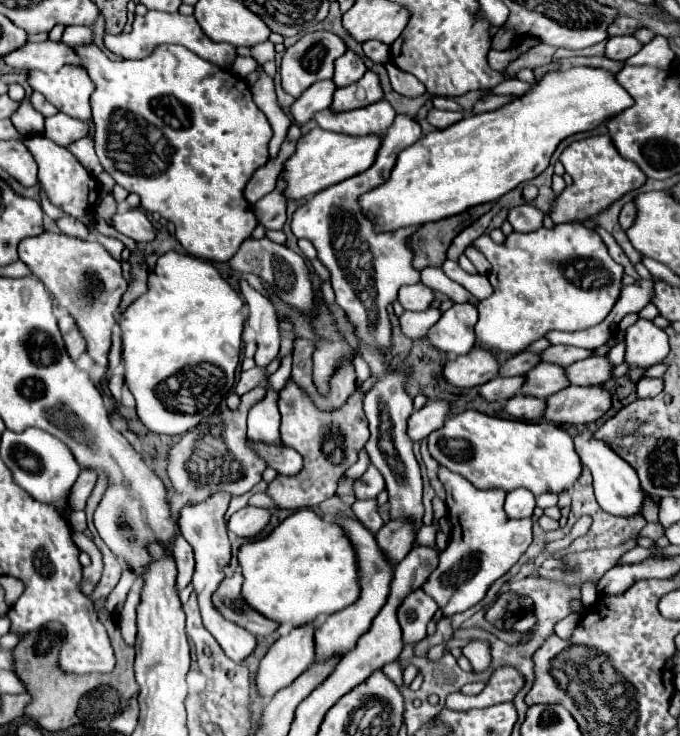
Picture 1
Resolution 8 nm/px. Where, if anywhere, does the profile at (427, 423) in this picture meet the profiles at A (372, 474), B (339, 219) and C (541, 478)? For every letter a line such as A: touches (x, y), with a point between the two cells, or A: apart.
A: apart
B: touches (406, 426)
C: touches (437, 428)

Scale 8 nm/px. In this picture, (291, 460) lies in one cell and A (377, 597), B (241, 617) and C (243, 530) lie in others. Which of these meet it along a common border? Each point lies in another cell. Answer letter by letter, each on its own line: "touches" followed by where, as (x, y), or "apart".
A: apart
B: apart
C: apart

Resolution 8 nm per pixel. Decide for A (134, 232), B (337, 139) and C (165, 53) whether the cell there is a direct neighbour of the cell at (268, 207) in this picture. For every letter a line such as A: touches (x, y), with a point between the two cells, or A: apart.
A: apart
B: touches (282, 194)
C: touches (254, 215)

